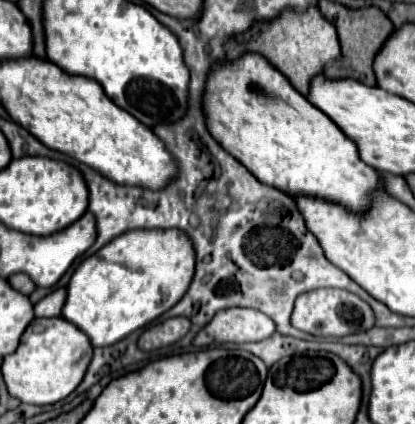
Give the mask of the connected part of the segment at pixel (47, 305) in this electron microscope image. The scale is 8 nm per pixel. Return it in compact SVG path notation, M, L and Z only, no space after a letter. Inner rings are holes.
M58 288L58 290L50 292L46 298L42 298L42 300L34 306L34 312L36 312L38 318L60 316L64 302L66 302L66 288Z

